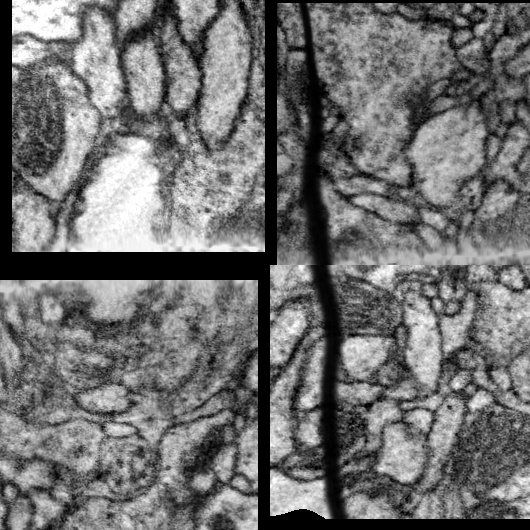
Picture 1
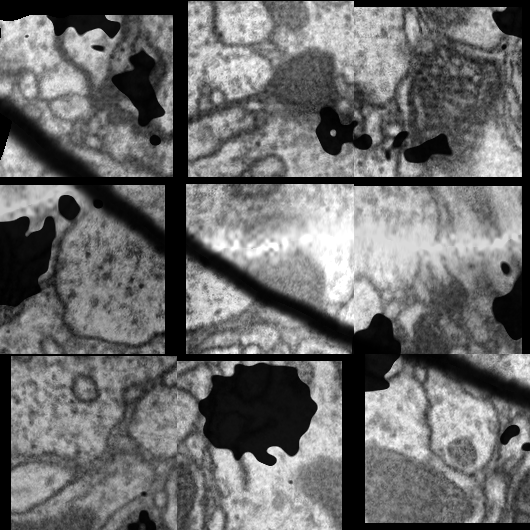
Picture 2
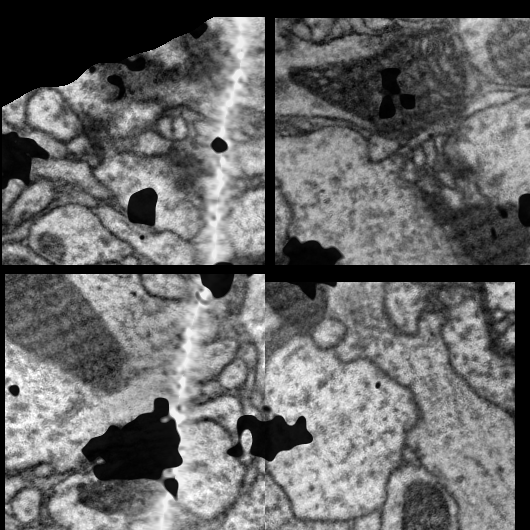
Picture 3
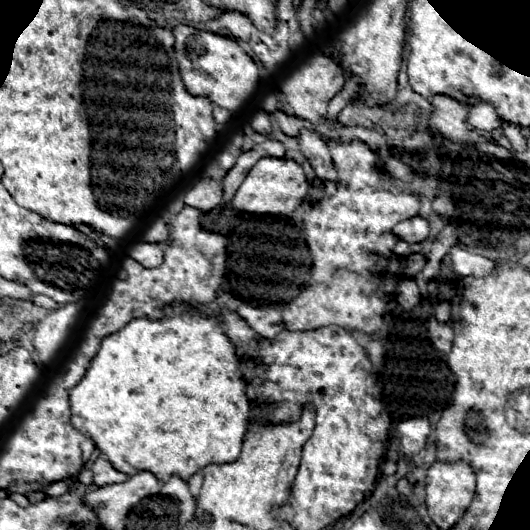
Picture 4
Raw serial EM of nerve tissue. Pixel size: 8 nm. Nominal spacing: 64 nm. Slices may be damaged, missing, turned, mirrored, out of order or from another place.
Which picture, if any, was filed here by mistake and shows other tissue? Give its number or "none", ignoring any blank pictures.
1

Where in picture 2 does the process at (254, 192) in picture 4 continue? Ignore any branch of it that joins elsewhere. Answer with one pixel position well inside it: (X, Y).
(355, 316)

